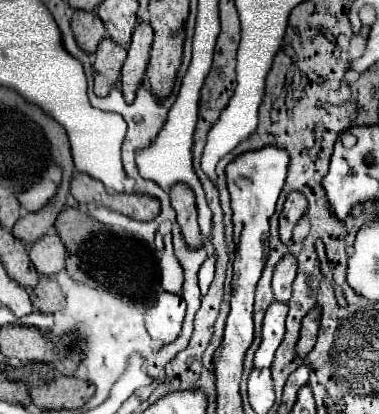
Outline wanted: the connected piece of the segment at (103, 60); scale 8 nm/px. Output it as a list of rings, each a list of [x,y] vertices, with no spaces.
[[[103,39],[99,43],[99,47],[95,51],[95,71],[97,71],[95,93],[99,97],[105,97],[113,89],[115,81],[119,79],[125,57],[127,57],[127,51],[121,45],[117,45],[115,41]]]

